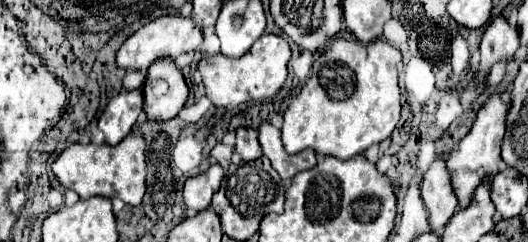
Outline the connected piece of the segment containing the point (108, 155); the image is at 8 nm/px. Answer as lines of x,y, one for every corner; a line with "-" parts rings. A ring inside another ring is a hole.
128,133
118,145
108,143
72,143
66,147
52,165
56,179
66,187
74,189
80,199
92,195
120,197
128,205
140,205
146,191
146,141
138,133

